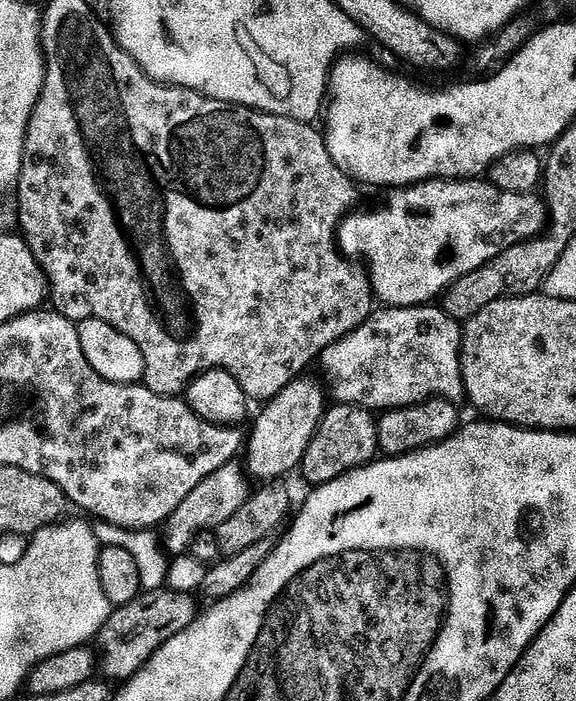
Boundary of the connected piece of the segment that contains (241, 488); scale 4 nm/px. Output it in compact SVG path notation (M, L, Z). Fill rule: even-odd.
M236 462L227 464L219 468L214 474L207 476L181 502L178 510L174 510L174 514L168 517L162 531L164 531L164 540L168 543L168 548L172 551L173 557L185 555L192 545L192 540L200 533L219 529L222 522L234 518L234 514L238 514L238 510L242 510L242 506L246 506L246 502L252 497L254 484L251 484L253 481L249 479L246 472L246 477L244 477L244 472L238 464Z

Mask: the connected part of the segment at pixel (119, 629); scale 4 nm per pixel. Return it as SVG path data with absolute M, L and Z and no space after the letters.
M161 589L159 592L144 592L134 602L126 606L115 609L112 615L108 617L108 623L100 629L98 643L104 647L104 660L102 656L102 672L109 681L117 680L123 682L128 680L136 673L139 668L143 668L144 663L162 647L165 642L182 630L188 629L193 624L196 617L199 616L200 606L198 606L197 597L193 593L177 592L174 589Z

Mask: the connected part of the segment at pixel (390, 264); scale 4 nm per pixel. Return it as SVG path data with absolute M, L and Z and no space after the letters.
M433 178L405 186L389 196L392 197L388 200L388 208L372 212L369 216L360 216L353 222L352 244L362 255L368 256L367 267L370 269L375 299L384 306L396 300L396 308L419 308L425 302L435 301L432 300L435 296L436 299L443 297L450 285L466 274L486 266L510 246L537 239L545 231L544 223L548 220L545 201L540 201L539 195L531 192L503 192L480 178Z

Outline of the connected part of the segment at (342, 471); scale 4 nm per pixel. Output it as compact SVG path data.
M335 406L329 407L324 414L324 420L320 423L320 429L310 442L310 446L304 455L302 473L312 486L329 484L352 472L355 468L362 468L377 459L380 452L380 429L375 415L367 408L359 406Z

